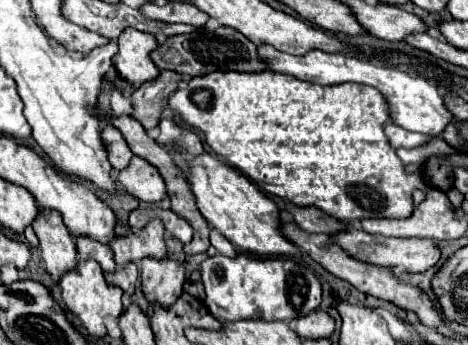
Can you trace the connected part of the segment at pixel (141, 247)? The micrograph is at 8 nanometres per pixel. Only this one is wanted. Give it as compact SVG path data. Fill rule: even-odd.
M153 219L143 231L117 237L115 243L111 243L117 267L125 267L127 263L139 263L145 257L161 261L165 257L163 231L163 223L159 219Z

